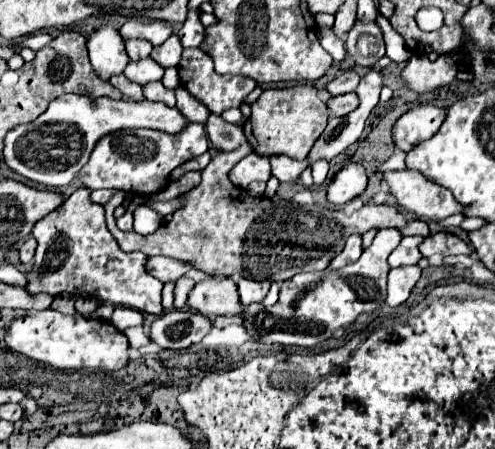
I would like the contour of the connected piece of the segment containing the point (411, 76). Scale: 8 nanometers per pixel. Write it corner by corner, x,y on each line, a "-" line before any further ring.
414,55
408,61
402,79
412,91
426,93
454,81
456,71
456,61
450,55
440,55
434,63
426,55

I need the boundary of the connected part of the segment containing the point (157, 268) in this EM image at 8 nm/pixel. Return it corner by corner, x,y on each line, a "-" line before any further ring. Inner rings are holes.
150,257
148,259
148,273
152,273
162,283
178,281
190,269
192,269
192,265
188,265
184,261
170,259
170,257

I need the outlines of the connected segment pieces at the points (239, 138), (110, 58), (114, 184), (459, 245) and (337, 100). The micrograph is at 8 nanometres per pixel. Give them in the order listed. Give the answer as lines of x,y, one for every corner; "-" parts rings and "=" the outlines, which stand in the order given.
210,113
208,121
206,121
206,131
208,131
208,137
214,143
214,147
218,147
222,151
232,151
246,141
246,137
238,125
226,123
220,115
214,115
214,113
=
104,25
96,29
88,37
86,45
88,45
92,67
104,79
110,79
116,73
122,73
130,61
124,49
124,39
112,25
=
188,123
188,129
184,129
180,137
168,137
166,133
156,133
152,129
122,129
104,135
96,143
88,163
80,169
78,175
80,181
92,191
118,189
130,195
152,195
168,183
168,177
176,167
202,155
204,149
208,149
208,139
202,123
=
436,233
436,235
428,235
424,239
424,243
420,243
420,253
422,257
432,257
432,255
470,255
472,249
458,239
456,235
450,233
=
352,91
352,93
346,93
344,97
332,97
332,101
326,101
326,105
336,117
340,117
340,115
352,113
360,105
360,101
358,101
358,95

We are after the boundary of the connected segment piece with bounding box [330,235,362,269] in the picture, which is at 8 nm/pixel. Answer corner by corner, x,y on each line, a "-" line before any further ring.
350,235
348,243
342,249
342,253
332,259
330,267
332,269
342,269
342,267
354,263
360,255
362,255
362,235

